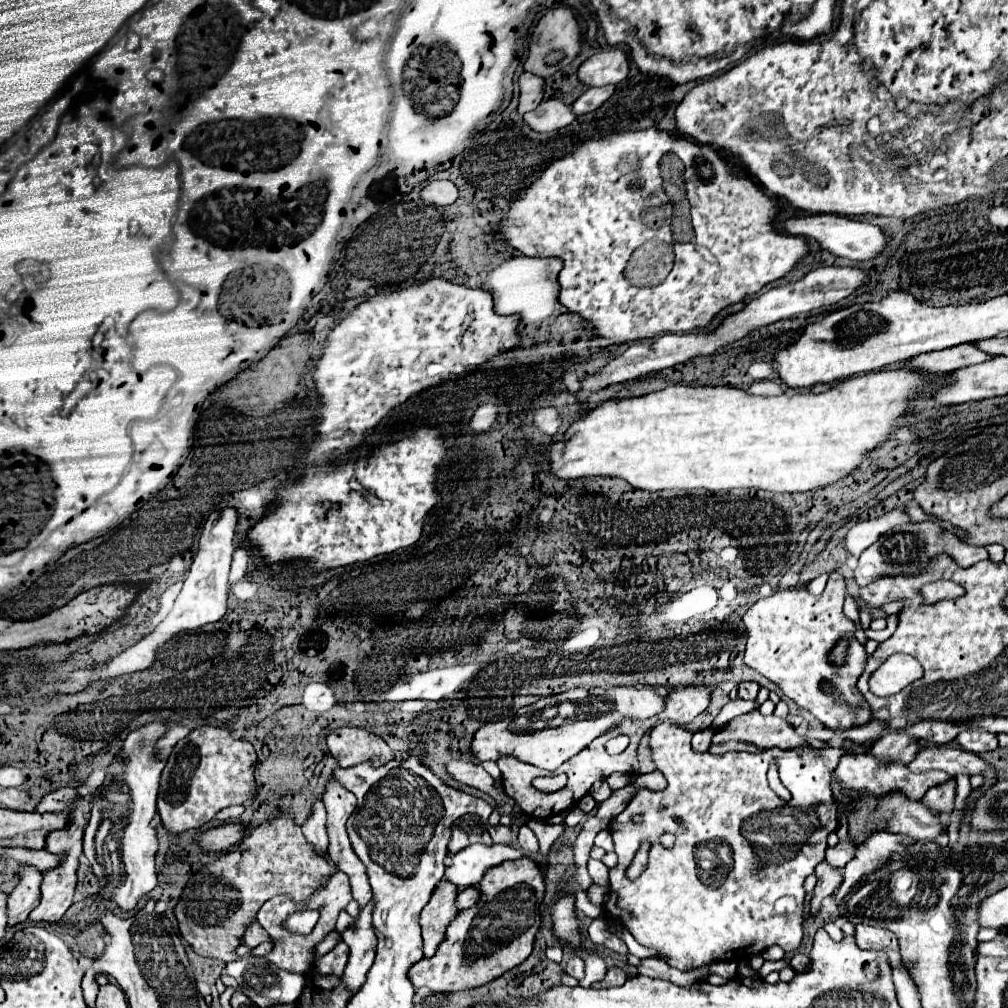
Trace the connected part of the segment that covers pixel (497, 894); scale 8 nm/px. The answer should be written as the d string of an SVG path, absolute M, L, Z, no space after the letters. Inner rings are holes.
M530 858L510 860L500 866L488 868L484 872L482 880L478 882L478 892L480 892L478 902L472 908L462 910L452 920L452 924L448 924L444 942L438 946L438 952L432 958L422 958L420 962L416 962L410 968L408 976L410 976L412 984L416 988L426 986L432 992L462 992L462 990L480 988L480 986L500 978L508 970L516 968L518 964L522 964L530 956L532 946L534 946L534 936L540 928L540 908L542 908L542 900L544 900L544 890L546 890L546 884L542 880L540 868Z

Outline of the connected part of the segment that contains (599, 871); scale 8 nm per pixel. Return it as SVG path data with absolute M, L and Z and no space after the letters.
M591 859L591 866L587 866L587 869L594 883L598 885L608 883L609 868L600 860Z

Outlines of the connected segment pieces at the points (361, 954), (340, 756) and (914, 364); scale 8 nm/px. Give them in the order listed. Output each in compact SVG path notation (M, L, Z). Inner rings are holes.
M372 904L360 910L360 918L354 928L344 932L344 942L350 948L350 960L342 974L342 984L350 992L350 998L364 986L366 974L376 956L376 936L372 932Z
M338 728L328 736L328 750L336 758L340 768L358 766L368 762L378 768L394 760L390 746L376 734L370 734L362 728Z
M962 344L962 346L952 346L948 350L938 350L938 352L928 352L924 356L912 358L904 362L908 368L916 368L928 374L938 374L938 372L954 372L956 368L966 368L984 360L994 358L992 354L982 352L974 344Z

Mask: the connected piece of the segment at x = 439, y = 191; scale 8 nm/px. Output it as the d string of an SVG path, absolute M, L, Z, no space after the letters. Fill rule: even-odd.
M436 180L422 188L420 192L422 200L436 204L436 206L448 206L458 200L458 188L450 180Z

